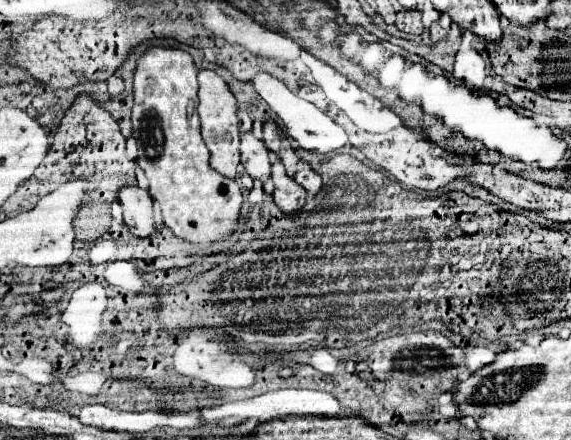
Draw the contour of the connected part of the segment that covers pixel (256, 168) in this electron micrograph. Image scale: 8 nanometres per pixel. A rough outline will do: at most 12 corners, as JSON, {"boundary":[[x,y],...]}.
{"boundary":[[251,131],[241,135],[241,165],[255,181],[271,177],[271,153]]}

